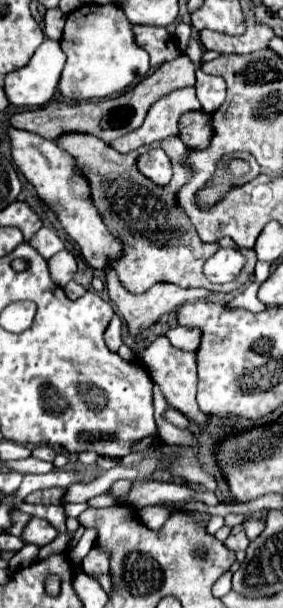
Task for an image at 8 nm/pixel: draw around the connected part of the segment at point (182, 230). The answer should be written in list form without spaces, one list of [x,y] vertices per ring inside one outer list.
[[[84,133],[62,135],[62,139],[58,139],[56,143],[64,151],[68,151],[76,159],[78,167],[84,171],[92,187],[94,205],[98,207],[106,227],[124,245],[124,257],[114,263],[114,269],[118,273],[120,283],[126,289],[130,289],[132,293],[144,293],[154,283],[174,283],[178,287],[204,287],[208,291],[222,293],[238,289],[228,285],[212,285],[204,279],[204,261],[210,255],[214,255],[220,247],[236,247],[236,243],[230,237],[224,237],[216,243],[204,243],[194,231],[194,225],[190,223],[184,209],[176,203],[176,193],[192,177],[192,169],[184,165],[184,157],[190,153],[190,149],[180,141],[180,137],[168,137],[152,145],[164,149],[174,165],[174,177],[166,187],[150,183],[150,179],[146,179],[136,167],[136,159],[150,147],[140,147],[132,153],[122,155],[114,151],[110,145],[106,145],[102,139]]]

